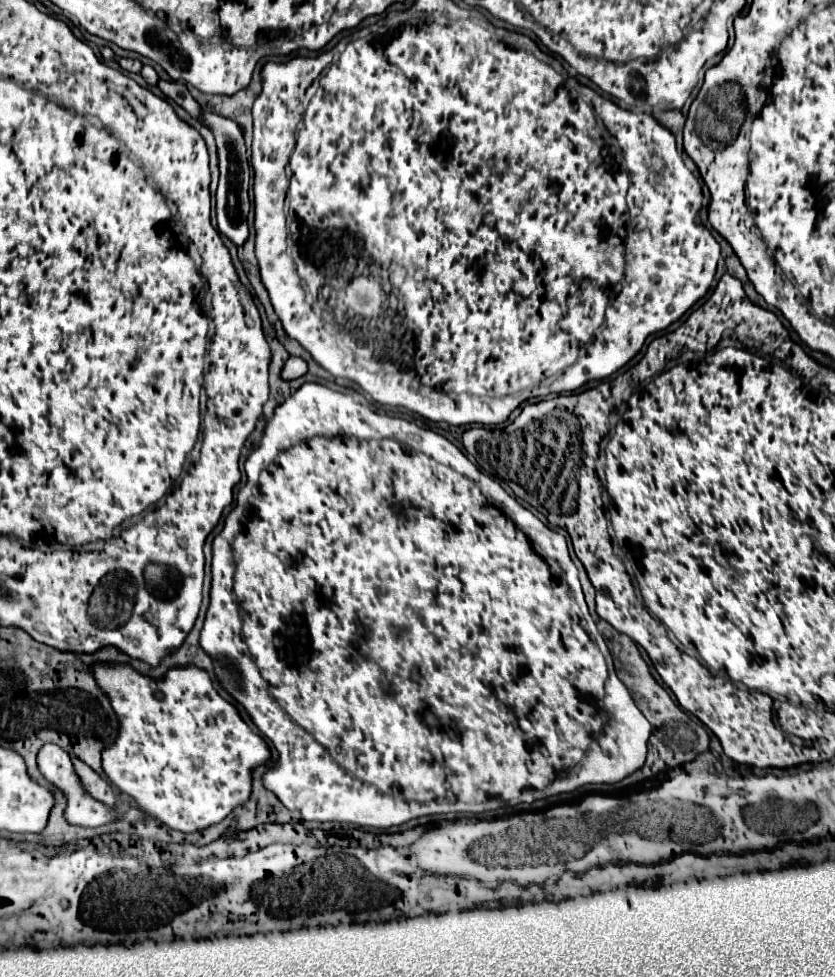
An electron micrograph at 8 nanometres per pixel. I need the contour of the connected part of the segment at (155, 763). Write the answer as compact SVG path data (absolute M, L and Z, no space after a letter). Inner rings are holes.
M99 664L93 674L99 688L109 696L117 718L123 720L117 740L103 750L103 770L119 790L137 800L143 812L173 830L195 832L221 822L233 808L249 798L251 766L269 760L269 748L265 740L239 718L235 706L217 694L211 678L203 670L195 666L173 668L165 674L163 682L141 676L123 664Z

